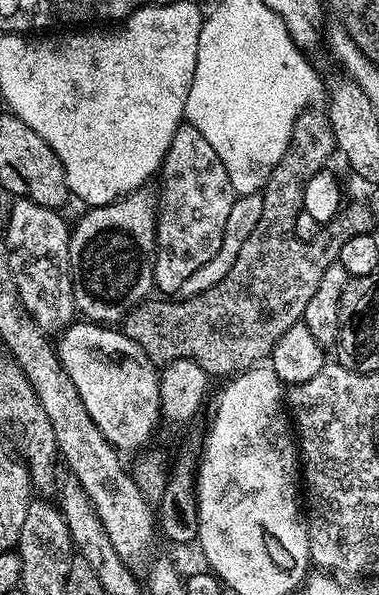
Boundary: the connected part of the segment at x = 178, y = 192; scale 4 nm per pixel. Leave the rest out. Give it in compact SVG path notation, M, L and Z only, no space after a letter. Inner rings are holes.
M181 123L174 131L174 139L170 139L170 147L164 156L164 164L158 170L158 182L160 181L160 189L158 188L158 204L156 207L156 257L153 259L153 279L155 288L161 289L161 294L176 295L179 294L182 283L186 283L186 279L190 279L190 275L194 275L194 271L198 271L198 267L202 267L202 263L210 263L210 259L214 259L214 255L218 255L218 247L222 247L222 235L226 231L226 218L230 215L230 207L234 207L237 194L232 191L232 184L226 175L226 167L222 167L222 159L218 159L218 151L214 151L214 147L210 147L210 143L203 137L202 131L198 131L198 127Z

